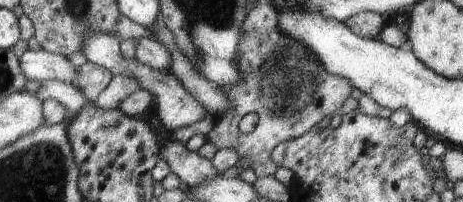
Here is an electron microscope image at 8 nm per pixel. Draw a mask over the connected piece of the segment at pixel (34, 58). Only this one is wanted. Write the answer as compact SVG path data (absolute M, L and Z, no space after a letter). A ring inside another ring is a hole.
M44 48L38 51L28 49L18 59L20 59L20 73L28 81L42 82L56 79L72 84L78 77L78 67L70 65L70 59L45 51Z

